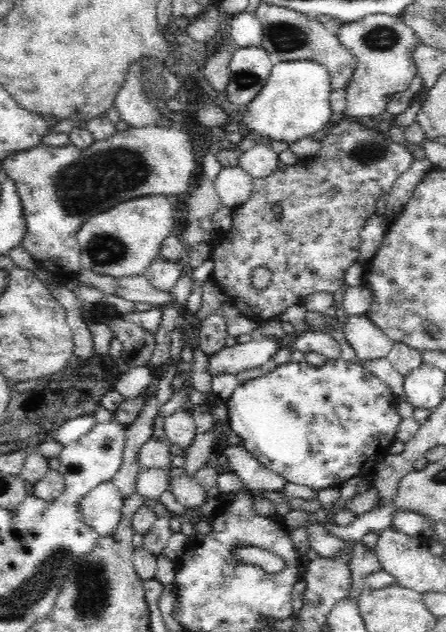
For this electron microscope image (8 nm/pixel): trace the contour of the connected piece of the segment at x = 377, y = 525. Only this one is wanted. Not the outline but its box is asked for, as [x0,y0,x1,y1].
[325,505,397,541]

